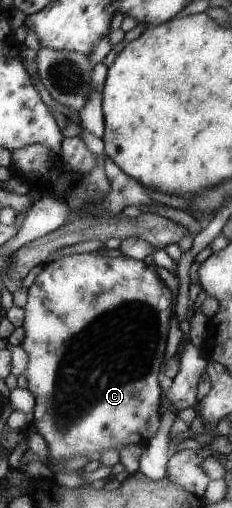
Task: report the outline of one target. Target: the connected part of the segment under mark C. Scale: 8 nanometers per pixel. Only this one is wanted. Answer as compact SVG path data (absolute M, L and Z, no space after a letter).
M97 252L64 256L61 260L44 264L41 273L32 286L28 288L27 303L24 306L25 320L23 323L24 338L20 344L29 356L28 389L34 394L36 405L30 416L34 430L41 434L48 444L50 459L67 459L68 457L87 457L95 451L104 453L109 449L118 452L129 444L145 445L160 430L159 406L161 406L161 389L159 388L159 370L165 356L165 342L169 334L169 320L175 306L175 296L167 288L163 279L157 276L155 264L149 266L125 255L117 257L98 256Z

